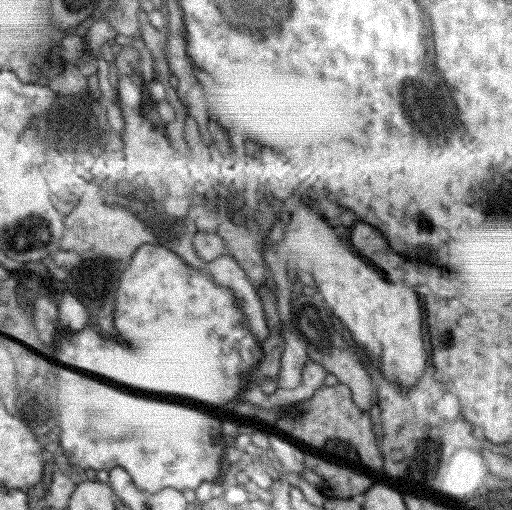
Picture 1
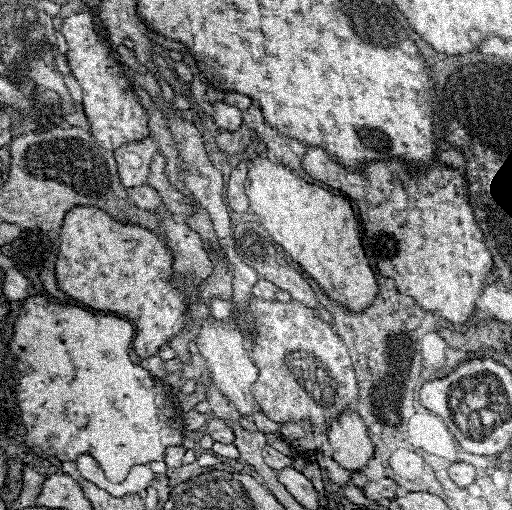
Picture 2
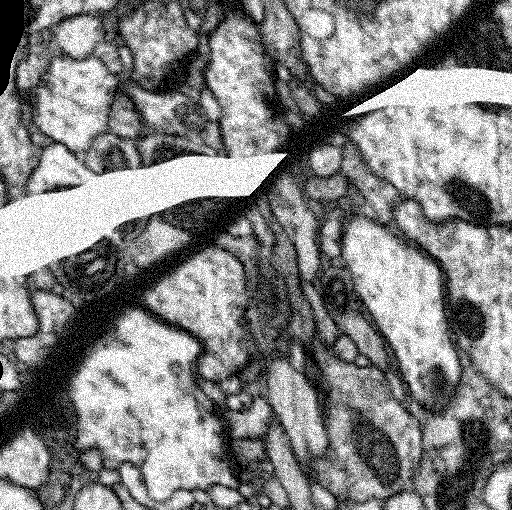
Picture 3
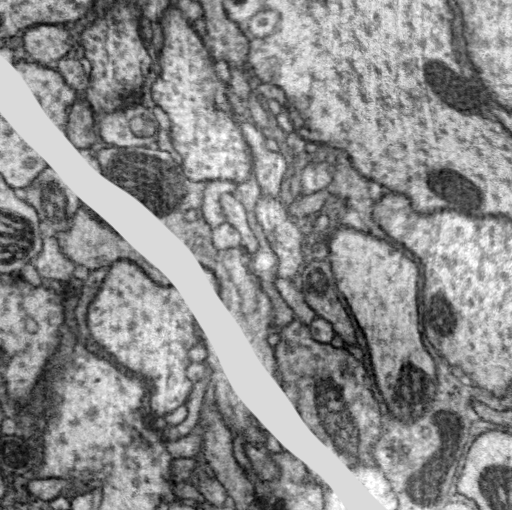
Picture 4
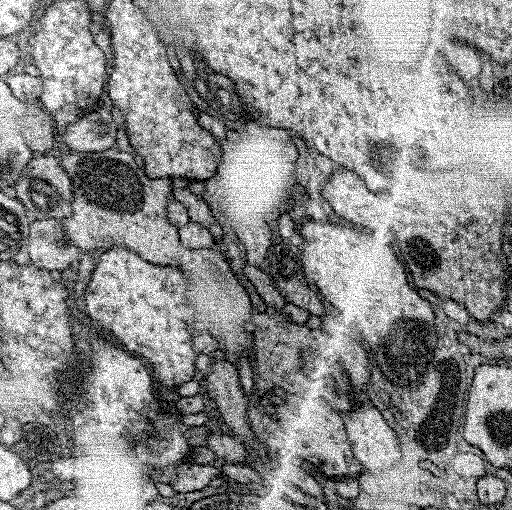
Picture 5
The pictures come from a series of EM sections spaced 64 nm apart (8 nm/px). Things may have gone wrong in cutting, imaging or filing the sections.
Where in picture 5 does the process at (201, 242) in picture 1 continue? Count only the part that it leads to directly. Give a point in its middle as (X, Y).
(193, 236)

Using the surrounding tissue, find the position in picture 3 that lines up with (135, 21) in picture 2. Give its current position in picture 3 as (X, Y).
(295, 58)

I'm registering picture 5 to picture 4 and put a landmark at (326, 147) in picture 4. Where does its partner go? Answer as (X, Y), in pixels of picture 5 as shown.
(283, 131)

